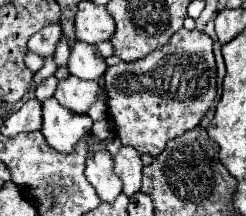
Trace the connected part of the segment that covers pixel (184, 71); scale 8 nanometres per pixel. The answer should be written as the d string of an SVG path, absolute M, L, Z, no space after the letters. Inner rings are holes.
M181 28L163 48L153 50L149 56L107 68L109 116L123 144L137 148L141 154L159 156L169 140L203 120L217 96L217 68L211 46L211 38L203 32ZM143 74L149 74L149 86L141 80Z

